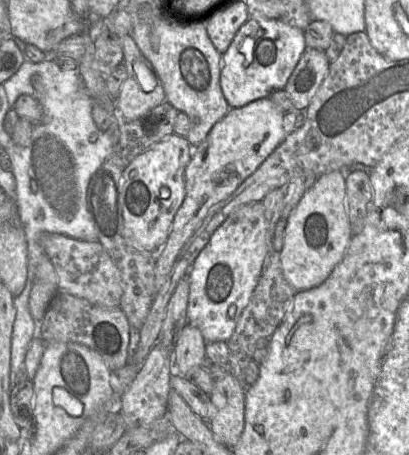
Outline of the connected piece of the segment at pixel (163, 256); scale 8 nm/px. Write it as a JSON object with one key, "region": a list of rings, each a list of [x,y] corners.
{"region":[[[265,97],[243,107],[230,108],[203,142],[193,146],[191,161],[185,171],[185,199],[174,217],[165,245],[156,256],[154,295],[167,280],[186,242],[210,209],[230,196],[253,174],[286,136],[284,113],[269,97]]]}

